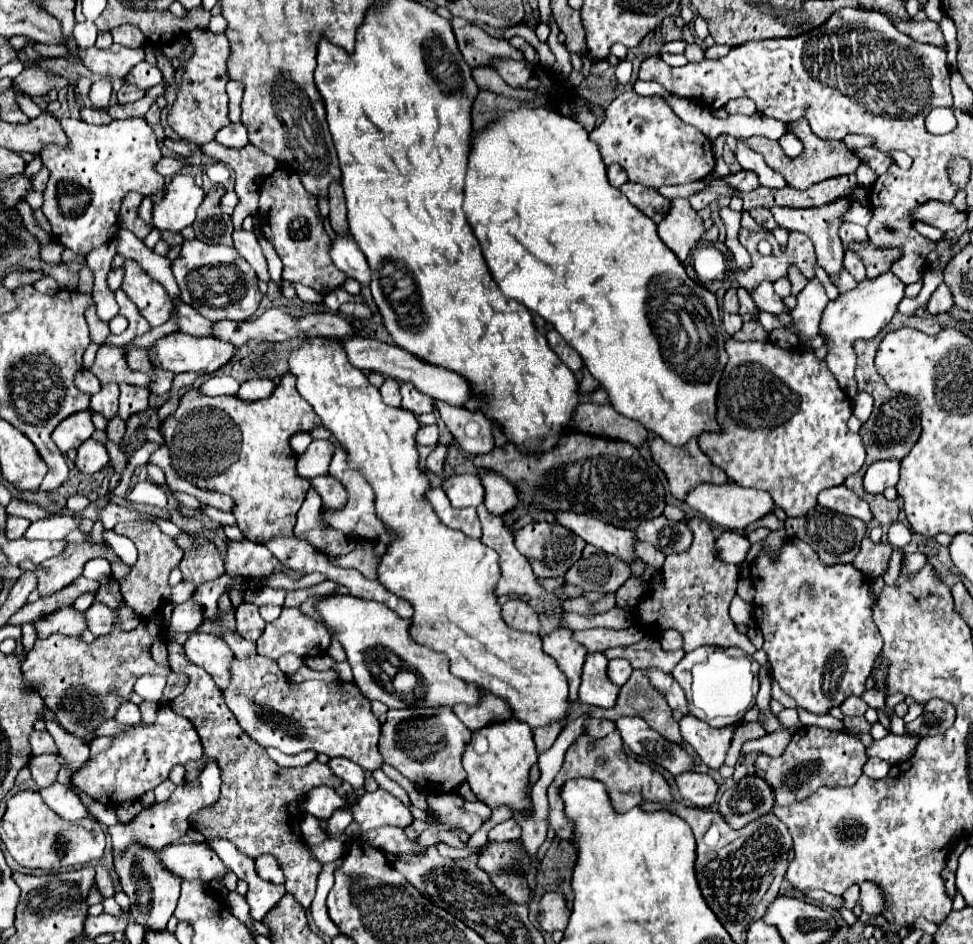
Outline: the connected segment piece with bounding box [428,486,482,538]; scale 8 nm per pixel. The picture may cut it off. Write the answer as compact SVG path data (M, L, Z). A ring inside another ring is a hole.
M440 486L428 490L428 500L432 502L438 518L448 528L456 528L470 538L480 538L482 530L480 530L476 508L454 508L454 506L450 506L450 500L446 498L446 492Z

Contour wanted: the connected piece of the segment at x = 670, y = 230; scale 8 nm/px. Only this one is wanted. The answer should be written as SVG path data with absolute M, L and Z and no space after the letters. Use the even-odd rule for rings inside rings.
M672 198L666 218L658 224L658 236L662 242L684 262L702 234L702 220L692 210L690 202L684 198Z

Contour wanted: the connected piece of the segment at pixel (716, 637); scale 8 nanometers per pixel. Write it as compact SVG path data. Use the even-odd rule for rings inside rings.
M692 518L688 526L694 542L686 554L670 554L662 566L662 580L650 584L650 592L640 598L636 606L636 622L648 626L646 632L660 634L664 630L678 630L684 636L684 650L698 646L738 646L746 654L754 654L754 644L740 634L728 614L728 606L736 596L738 566L722 562L714 552L714 534L704 520Z

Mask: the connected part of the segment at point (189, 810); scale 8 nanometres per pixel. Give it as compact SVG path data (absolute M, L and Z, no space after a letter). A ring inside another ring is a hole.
M212 758L206 760L202 772L194 778L194 780L182 780L176 790L172 792L172 796L162 802L162 804L154 804L152 808L146 808L142 810L132 822L128 824L118 824L118 826L110 826L108 828L108 834L112 836L112 844L114 844L114 850L116 852L126 852L132 844L140 844L140 846L146 846L148 850L162 850L164 846L168 844L174 844L178 842L190 828L190 822L188 818L192 814L196 814L198 810L206 808L206 806L212 806L216 800L218 800L218 794L220 794L220 768L216 766L216 762Z

